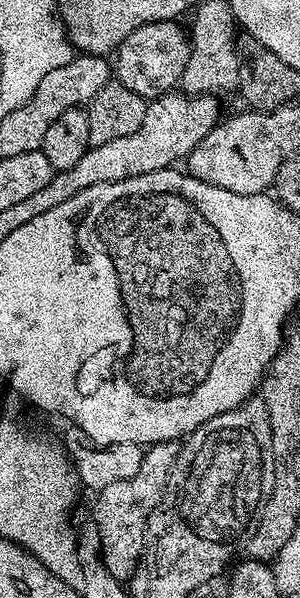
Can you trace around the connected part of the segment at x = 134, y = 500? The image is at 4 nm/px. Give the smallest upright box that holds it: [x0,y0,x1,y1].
[91,441,178,582]

